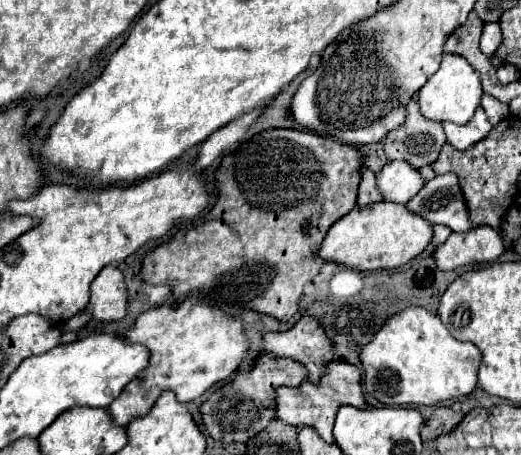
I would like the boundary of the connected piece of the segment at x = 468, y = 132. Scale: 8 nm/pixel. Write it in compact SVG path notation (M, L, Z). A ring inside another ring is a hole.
M479 108L477 114L473 116L473 122L463 124L463 126L453 124L453 122L445 122L443 128L445 128L449 144L453 144L457 150L467 150L469 146L477 144L479 140L483 140L489 134L491 124L485 116L485 110Z

